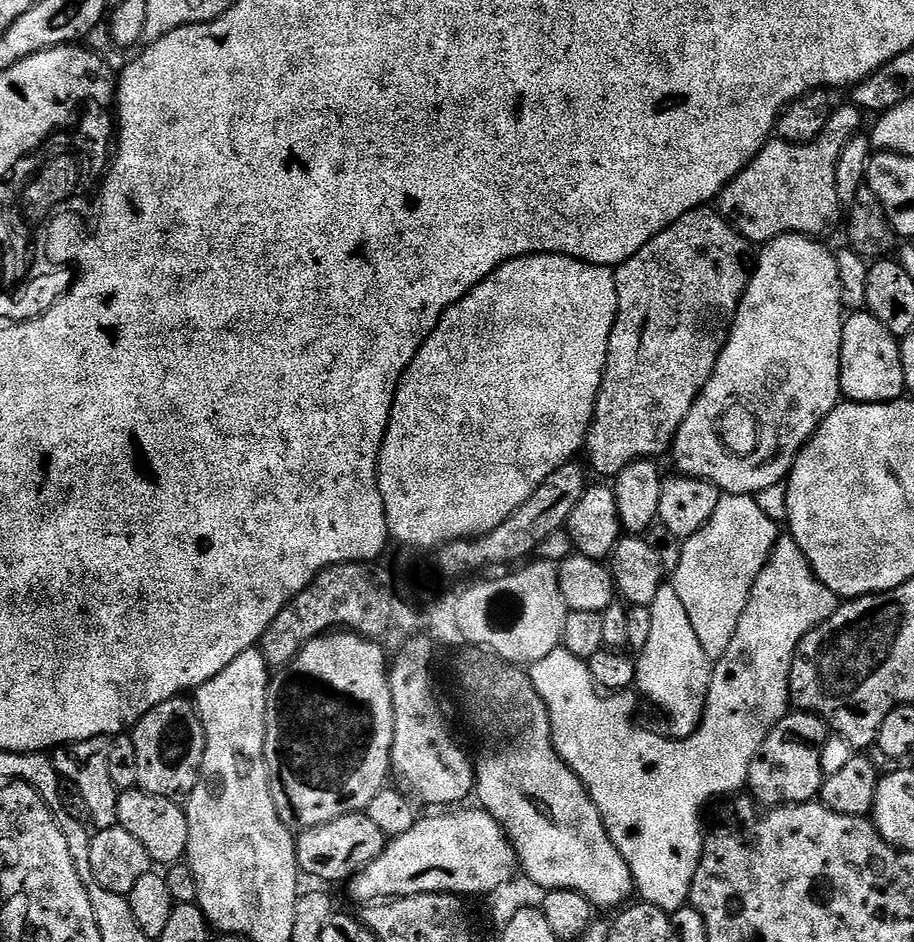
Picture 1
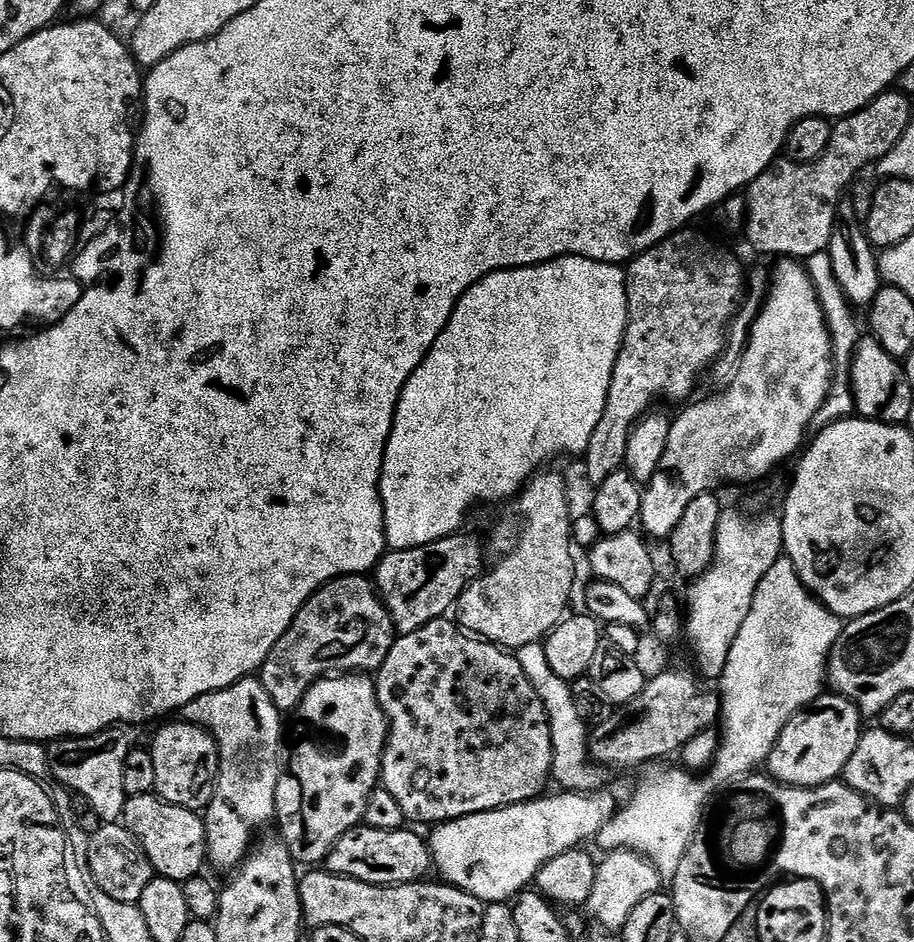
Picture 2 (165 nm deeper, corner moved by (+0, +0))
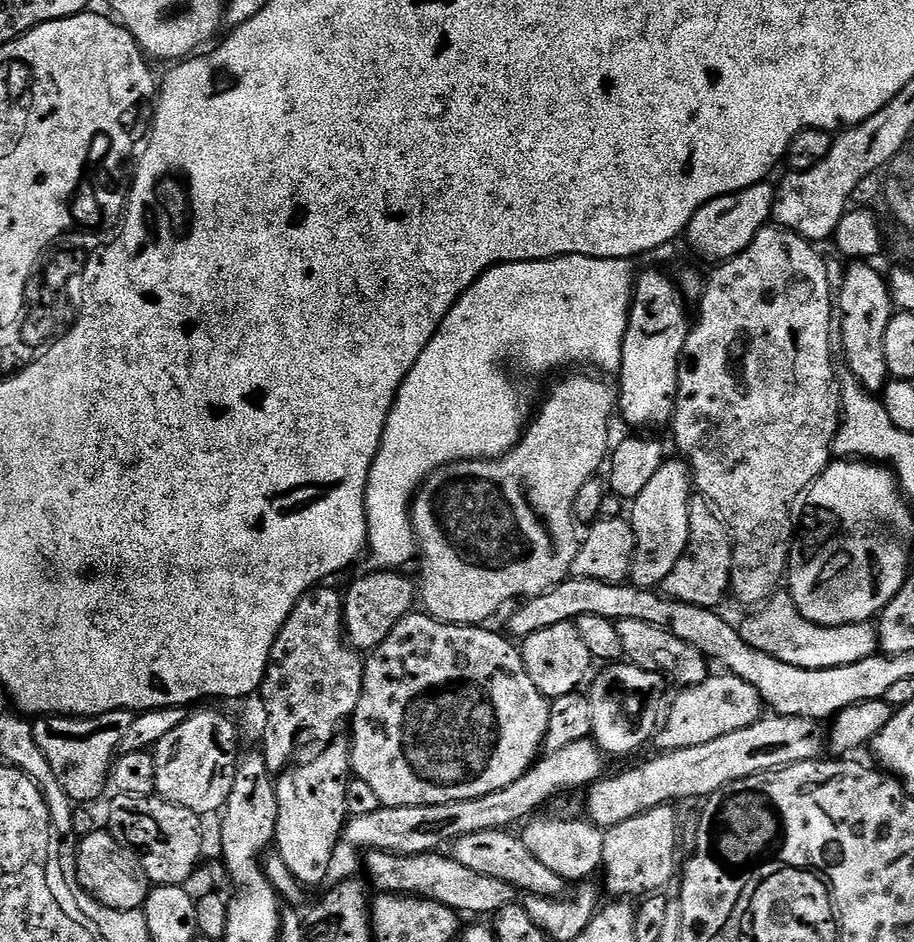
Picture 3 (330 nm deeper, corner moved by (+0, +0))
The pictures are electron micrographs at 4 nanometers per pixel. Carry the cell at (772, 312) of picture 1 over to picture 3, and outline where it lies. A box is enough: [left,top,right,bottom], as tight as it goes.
[630,458,694,590]

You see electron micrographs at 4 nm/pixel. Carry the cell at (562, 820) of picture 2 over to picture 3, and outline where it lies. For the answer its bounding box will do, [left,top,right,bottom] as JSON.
[586,714,826,830]

